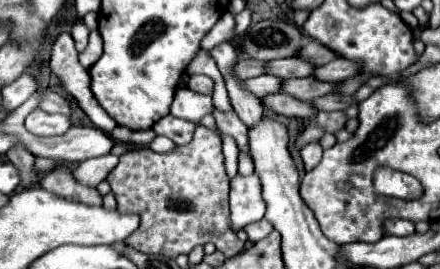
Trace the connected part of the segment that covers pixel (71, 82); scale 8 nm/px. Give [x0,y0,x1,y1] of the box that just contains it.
[49,33,117,133]

